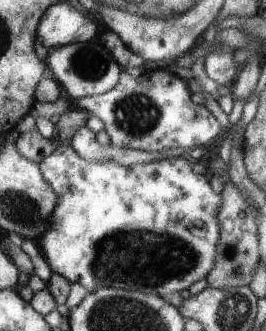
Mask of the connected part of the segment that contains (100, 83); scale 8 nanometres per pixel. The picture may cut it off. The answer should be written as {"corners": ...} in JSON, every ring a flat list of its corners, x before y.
{"corners":[[98,38,90,42,50,48,47,51,46,66,49,74,71,101,107,93,118,84,120,75,124,72]]}

